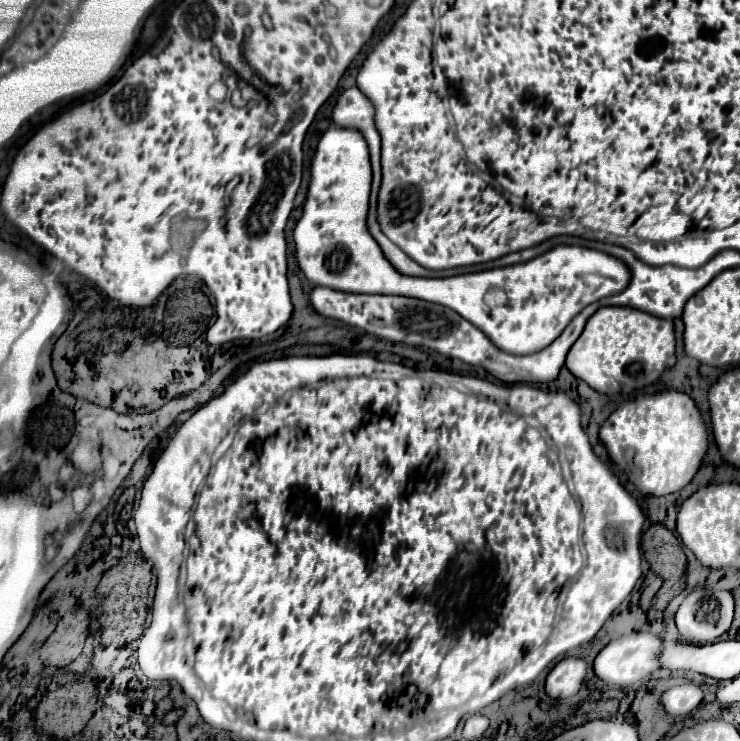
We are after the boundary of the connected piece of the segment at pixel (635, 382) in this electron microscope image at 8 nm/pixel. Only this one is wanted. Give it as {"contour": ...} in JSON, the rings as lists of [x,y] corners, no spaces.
{"contour":[[[605,306],[589,320],[577,342],[571,346],[565,366],[593,390],[603,394],[633,392],[653,384],[665,366],[675,364],[675,334],[673,322],[655,318],[643,310],[627,306]]]}

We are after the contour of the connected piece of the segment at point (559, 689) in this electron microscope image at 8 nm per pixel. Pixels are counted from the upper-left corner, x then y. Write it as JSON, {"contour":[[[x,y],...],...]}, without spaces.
{"contour":[[[581,658],[559,660],[545,678],[545,692],[551,698],[569,698],[579,692],[585,678],[585,662]]]}

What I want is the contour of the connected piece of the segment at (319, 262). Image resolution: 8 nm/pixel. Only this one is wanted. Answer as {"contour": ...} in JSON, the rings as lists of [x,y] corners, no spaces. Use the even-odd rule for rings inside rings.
{"contour":[[[331,124],[323,132],[311,160],[311,180],[303,216],[293,230],[297,264],[309,282],[355,294],[399,294],[435,302],[475,324],[497,348],[509,354],[533,354],[551,344],[585,306],[623,292],[631,280],[627,264],[619,258],[567,244],[555,246],[529,262],[459,274],[455,278],[403,276],[387,264],[379,244],[375,244],[367,232],[369,190],[371,164],[363,134],[355,128]],[[491,288],[505,292],[507,300],[503,306],[489,308],[485,304],[485,294]]]}

